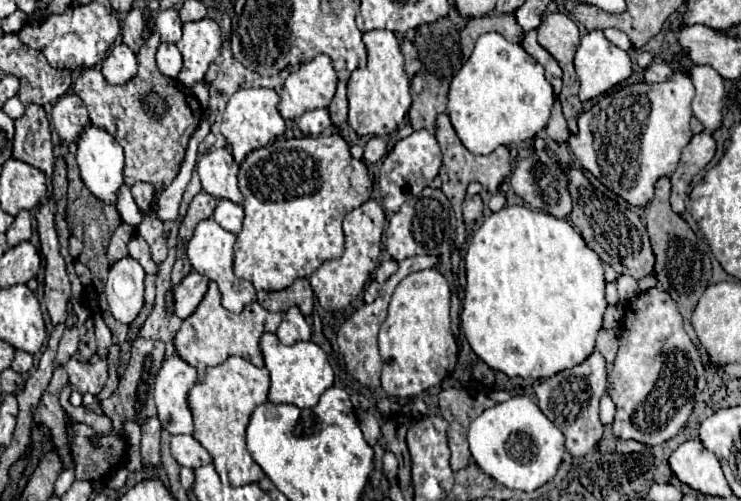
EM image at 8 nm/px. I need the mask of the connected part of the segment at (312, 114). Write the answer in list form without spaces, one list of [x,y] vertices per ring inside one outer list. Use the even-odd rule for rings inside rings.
[[[326,108],[310,110],[310,112],[306,112],[306,114],[298,120],[298,128],[300,128],[306,136],[320,136],[328,126],[332,126],[332,118],[330,118],[330,114],[328,114]]]

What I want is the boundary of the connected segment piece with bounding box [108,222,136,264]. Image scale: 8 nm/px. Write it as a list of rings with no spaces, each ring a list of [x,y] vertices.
[[[124,222],[118,226],[118,230],[114,232],[112,242],[110,242],[110,246],[108,246],[108,262],[110,262],[110,264],[114,264],[114,262],[118,262],[120,258],[128,256],[126,244],[128,244],[128,240],[130,240],[134,234],[136,234],[136,232],[132,230],[132,226],[128,226],[128,224],[124,224]]]

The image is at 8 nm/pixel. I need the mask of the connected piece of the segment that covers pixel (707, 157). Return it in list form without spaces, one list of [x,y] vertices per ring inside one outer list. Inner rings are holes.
[[[706,132],[696,134],[690,140],[690,144],[684,148],[682,158],[680,158],[682,164],[670,176],[670,182],[672,182],[670,204],[672,204],[672,210],[676,210],[676,214],[684,214],[686,210],[684,202],[690,194],[690,182],[714,158],[714,152],[716,152],[716,142]]]

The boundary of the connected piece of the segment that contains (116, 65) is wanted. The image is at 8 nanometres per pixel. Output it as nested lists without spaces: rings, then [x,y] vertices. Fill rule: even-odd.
[[[126,44],[114,46],[102,64],[102,74],[110,84],[128,82],[136,74],[136,70],[138,70],[136,54]]]

